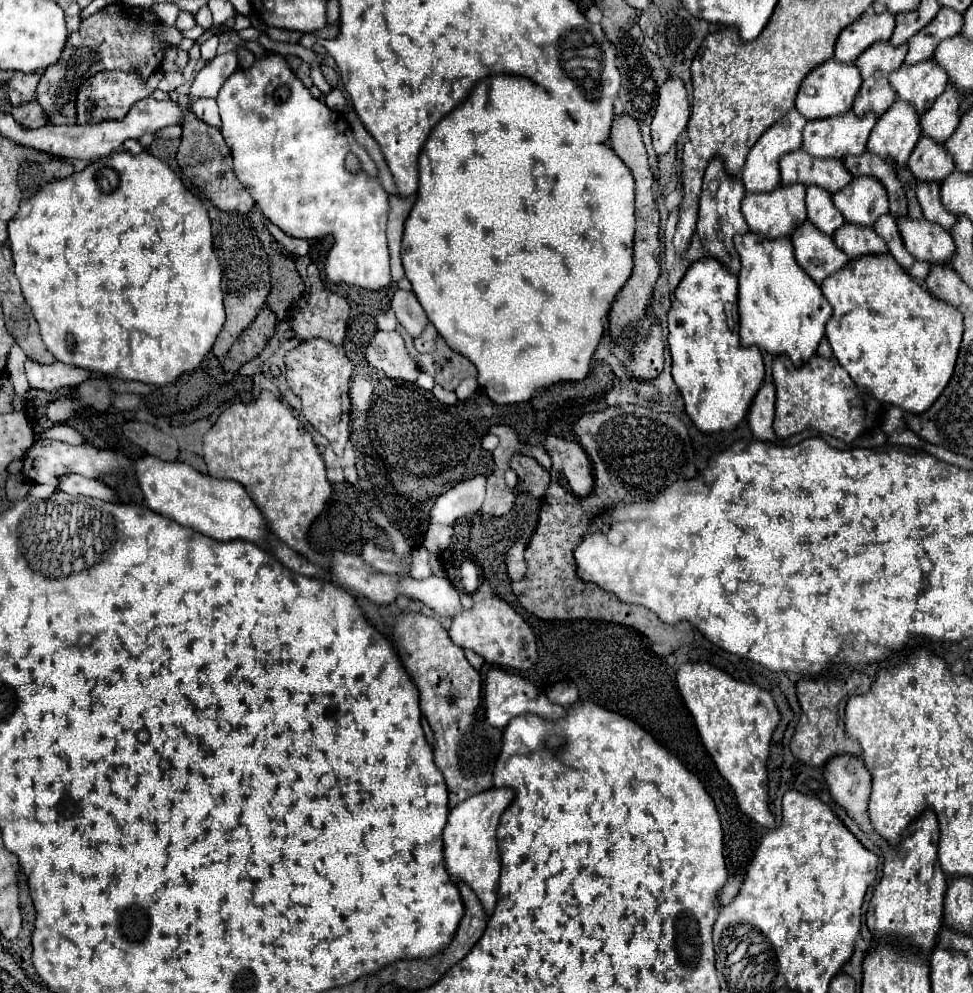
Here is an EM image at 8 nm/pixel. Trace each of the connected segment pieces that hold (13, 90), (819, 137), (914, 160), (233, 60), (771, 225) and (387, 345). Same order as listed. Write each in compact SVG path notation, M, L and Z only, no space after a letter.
M15 71L13 77L7 83L9 85L9 99L11 99L11 103L17 107L17 105L33 101L37 83L39 83L39 75Z
M851 109L839 117L807 121L803 131L803 149L813 157L843 159L845 155L861 155L877 119L877 113L857 117Z
M923 135L909 157L909 169L917 177L917 181L941 183L955 167L953 157L947 153L945 145Z
M229 51L223 55L217 55L213 61L209 61L195 77L195 83L191 87L189 97L215 97L223 83L237 71L239 63L239 53Z
M791 183L791 185L777 185L773 191L763 193L745 193L741 201L741 209L745 215L745 221L751 231L761 233L769 239L777 237L791 237L793 231L807 219L805 211L805 185Z
M377 331L367 343L365 357L369 365L391 379L415 383L419 377L417 363L407 353L403 337L397 331Z

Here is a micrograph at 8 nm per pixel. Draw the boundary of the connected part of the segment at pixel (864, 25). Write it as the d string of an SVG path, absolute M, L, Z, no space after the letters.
M885 11L881 15L861 15L849 27L845 27L835 43L835 59L841 63L853 63L875 41L887 41L893 33L895 17Z

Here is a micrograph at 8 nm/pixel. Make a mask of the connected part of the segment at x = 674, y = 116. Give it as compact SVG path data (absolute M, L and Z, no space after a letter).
M669 77L659 91L657 113L651 123L653 147L657 155L667 153L667 149L677 141L679 133L685 131L689 121L689 101L685 83L679 77Z

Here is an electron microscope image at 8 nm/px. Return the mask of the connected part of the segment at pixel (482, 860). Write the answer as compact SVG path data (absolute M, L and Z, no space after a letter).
M491 787L483 793L477 793L465 801L461 801L455 809L451 809L445 831L443 831L445 867L451 875L451 879L465 881L477 893L487 915L493 915L493 909L495 909L499 867L501 867L495 831L497 831L501 813L511 805L513 797L515 797L515 791L507 789L507 787Z

